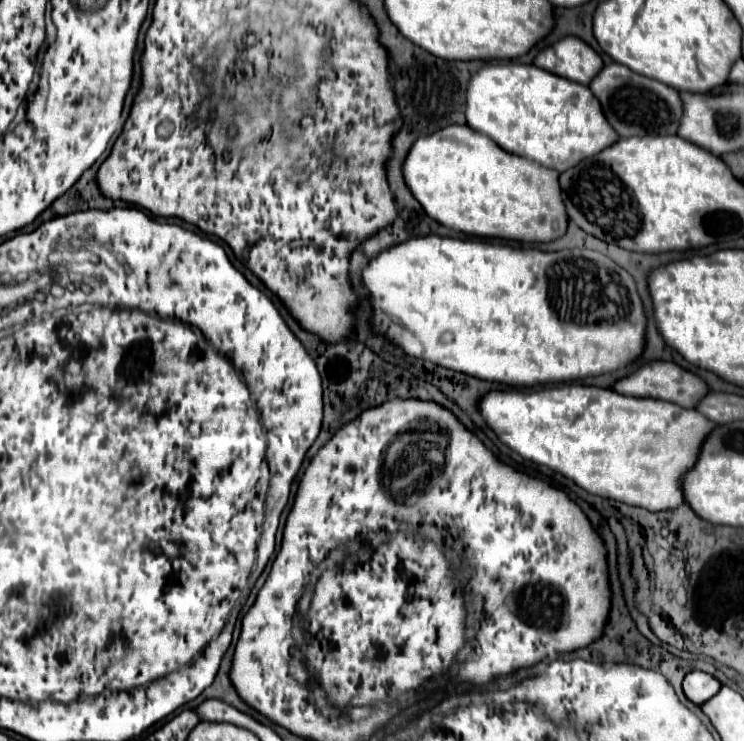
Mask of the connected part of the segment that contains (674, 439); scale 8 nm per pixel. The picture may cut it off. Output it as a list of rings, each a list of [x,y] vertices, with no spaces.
[[[554,385],[532,393],[490,391],[480,401],[480,411],[500,441],[510,445],[524,459],[548,465],[592,495],[648,511],[668,511],[686,503],[682,495],[682,479],[698,461],[702,439],[706,439],[710,427],[716,425],[696,409],[690,411],[676,403],[656,399],[630,399],[612,389],[586,385]]]

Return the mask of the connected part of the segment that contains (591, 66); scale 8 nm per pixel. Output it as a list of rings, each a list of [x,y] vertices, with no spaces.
[[[564,37],[556,45],[540,51],[534,63],[554,75],[582,85],[588,85],[604,67],[602,57],[578,37]]]

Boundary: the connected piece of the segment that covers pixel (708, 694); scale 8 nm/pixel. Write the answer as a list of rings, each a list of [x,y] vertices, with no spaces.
[[[690,671],[684,677],[684,695],[688,701],[692,701],[694,705],[702,705],[708,699],[712,699],[718,691],[720,691],[720,681],[708,673],[702,671]]]

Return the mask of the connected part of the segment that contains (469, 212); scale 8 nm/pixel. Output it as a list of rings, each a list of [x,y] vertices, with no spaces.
[[[450,125],[420,137],[406,161],[404,179],[428,217],[448,229],[474,237],[498,237],[522,243],[550,243],[568,229],[558,187],[558,171],[506,153],[468,125]]]

